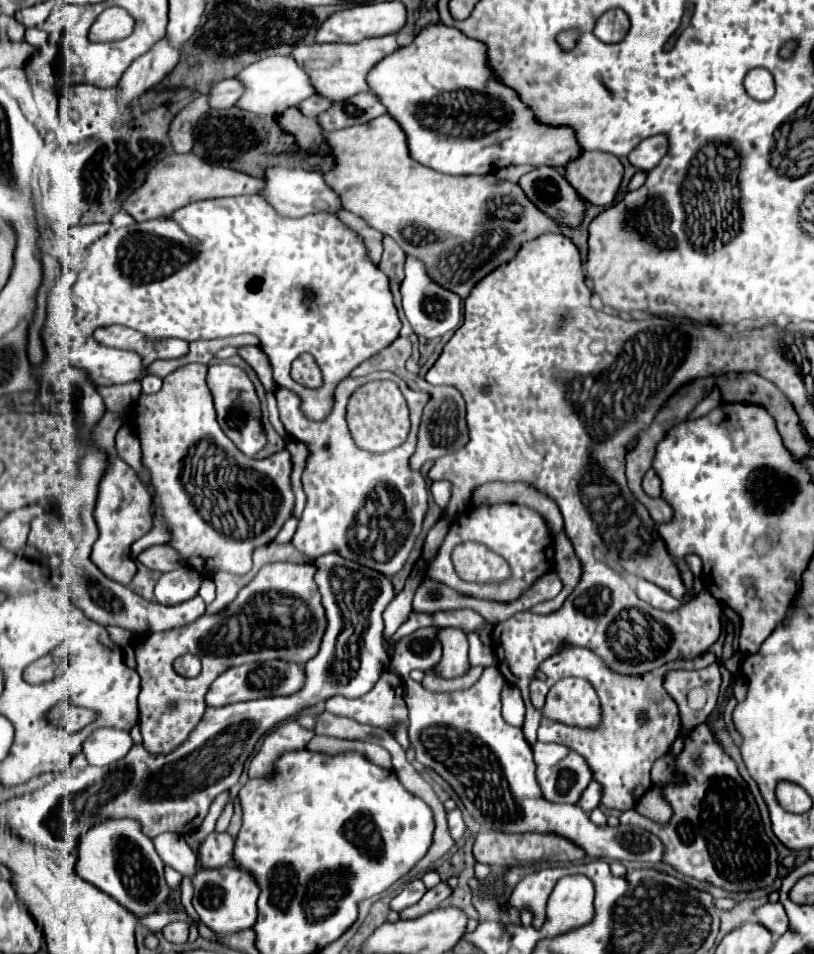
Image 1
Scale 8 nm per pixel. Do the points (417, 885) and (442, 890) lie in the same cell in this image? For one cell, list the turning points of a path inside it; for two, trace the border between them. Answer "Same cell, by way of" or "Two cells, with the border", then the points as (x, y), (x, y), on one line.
Two cells, with the border (400, 913), (405, 908), (408, 908), (409, 906), (412, 906), (413, 904), (419, 902), (419, 900), (423, 898), (425, 892), (427, 892), (428, 889)

